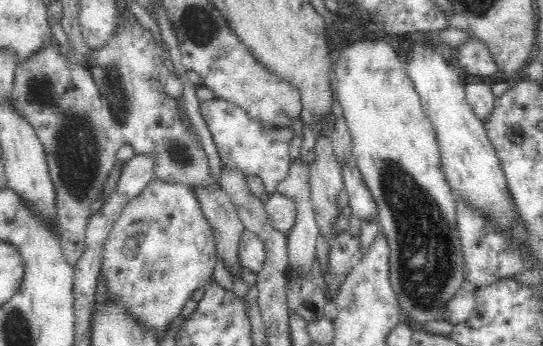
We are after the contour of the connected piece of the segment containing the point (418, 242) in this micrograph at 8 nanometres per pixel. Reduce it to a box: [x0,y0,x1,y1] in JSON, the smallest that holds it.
[333,37,465,328]

